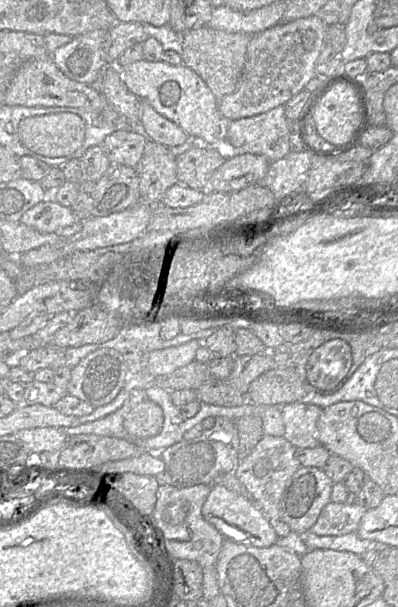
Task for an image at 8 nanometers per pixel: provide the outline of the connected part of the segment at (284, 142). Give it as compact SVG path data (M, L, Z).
M285 107L226 121L225 144L230 153L257 154L271 162L284 158L290 153L290 121Z

